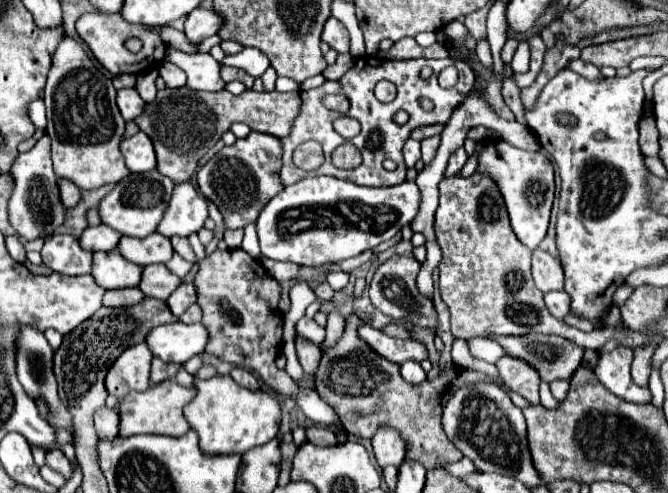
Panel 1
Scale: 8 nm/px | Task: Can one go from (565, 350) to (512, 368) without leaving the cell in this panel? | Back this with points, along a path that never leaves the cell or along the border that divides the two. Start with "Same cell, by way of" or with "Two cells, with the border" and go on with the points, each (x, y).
Two cells, with the border (505, 356), (512, 356), (520, 359), (520, 361), (527, 362), (528, 365), (532, 366), (532, 369), (538, 372), (541, 380)

